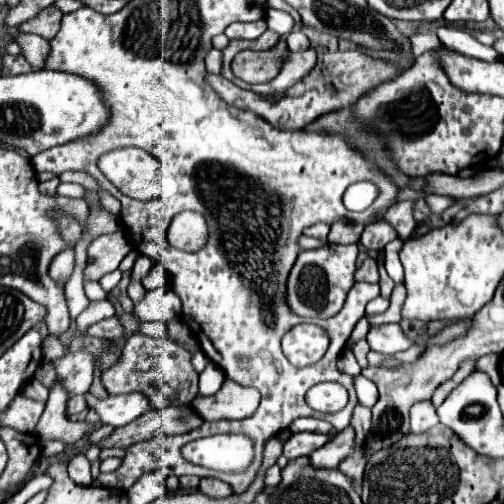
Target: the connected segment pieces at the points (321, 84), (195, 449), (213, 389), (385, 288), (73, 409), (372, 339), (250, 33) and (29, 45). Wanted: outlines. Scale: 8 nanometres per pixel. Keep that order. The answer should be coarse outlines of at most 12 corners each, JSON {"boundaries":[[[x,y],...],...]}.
{"boundaries":[[[361,51],[319,53],[301,83],[259,97],[223,75],[227,103],[279,129],[305,129],[393,79],[397,67]],[[247,435],[187,443],[181,453],[207,469],[243,473],[253,463]],[[209,363],[199,375],[199,395],[221,389],[223,371]],[[379,263],[381,295],[391,295],[395,283]],[[83,395],[67,401],[67,415],[81,413],[87,403]],[[399,323],[371,327],[373,351],[395,355],[415,345]],[[265,19],[231,23],[229,39],[255,39],[267,29]],[[19,33],[15,41],[33,69],[45,67],[49,41]]]}

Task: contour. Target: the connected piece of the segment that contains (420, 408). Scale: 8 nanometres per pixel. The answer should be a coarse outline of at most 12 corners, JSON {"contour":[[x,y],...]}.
{"contour":[[431,401],[411,407],[411,433],[427,433],[439,423]]}

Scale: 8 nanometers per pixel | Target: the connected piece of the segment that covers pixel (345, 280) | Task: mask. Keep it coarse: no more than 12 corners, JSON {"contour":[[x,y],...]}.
{"contour":[[357,245],[301,251],[287,299],[293,313],[339,313],[355,283]]}

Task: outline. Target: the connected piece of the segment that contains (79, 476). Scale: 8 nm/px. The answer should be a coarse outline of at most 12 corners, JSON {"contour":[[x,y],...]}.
{"contour":[[85,455],[69,461],[69,477],[79,485],[91,483],[89,461]]}

